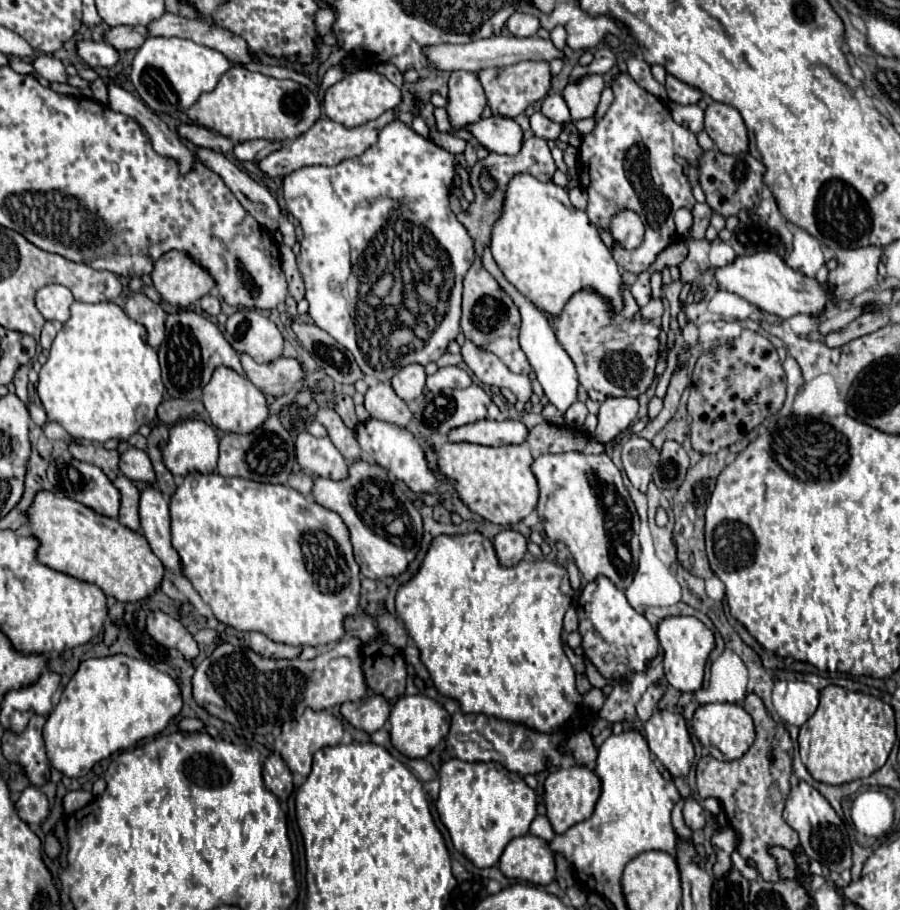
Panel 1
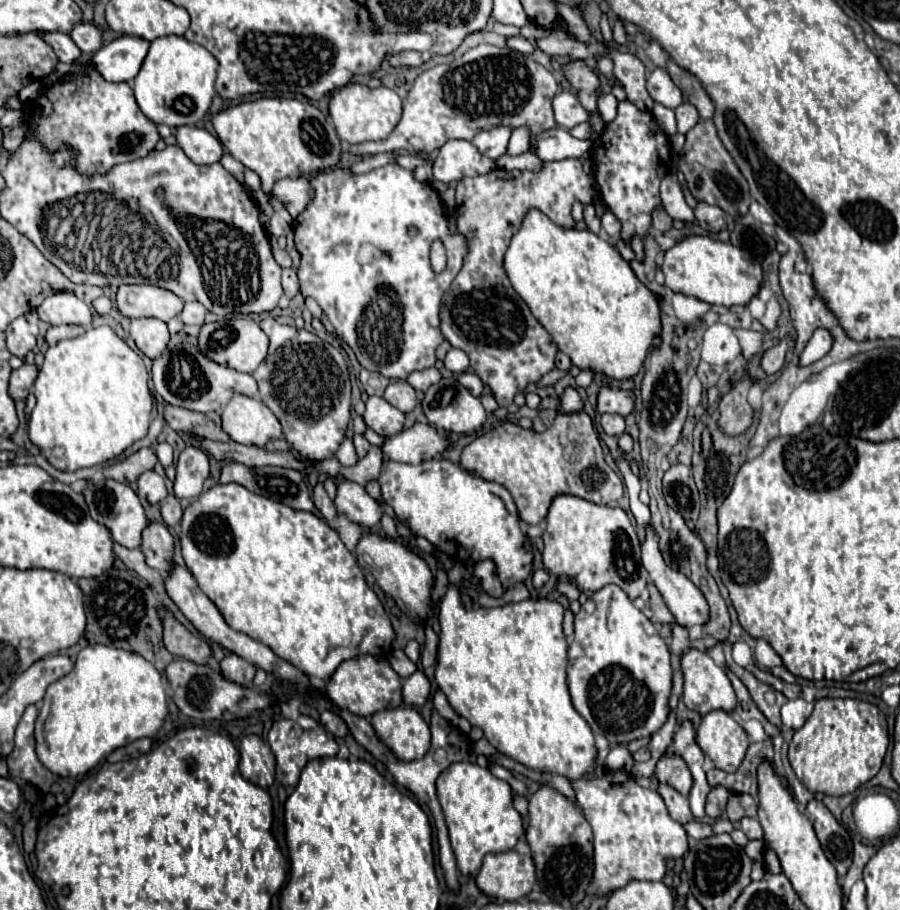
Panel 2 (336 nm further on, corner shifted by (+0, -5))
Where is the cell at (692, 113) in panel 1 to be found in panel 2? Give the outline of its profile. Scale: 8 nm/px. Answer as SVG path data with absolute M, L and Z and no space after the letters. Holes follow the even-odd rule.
M689 102L679 104L675 108L675 114L677 114L677 132L681 132L681 134L685 134L687 130L691 130L697 124L697 120L699 120L699 112Z

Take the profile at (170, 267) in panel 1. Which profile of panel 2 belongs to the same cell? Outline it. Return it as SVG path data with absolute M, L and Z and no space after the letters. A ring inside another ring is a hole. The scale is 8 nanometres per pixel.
M149 284L119 286L115 302L117 310L125 318L159 318L169 322L183 310L181 298L169 290Z

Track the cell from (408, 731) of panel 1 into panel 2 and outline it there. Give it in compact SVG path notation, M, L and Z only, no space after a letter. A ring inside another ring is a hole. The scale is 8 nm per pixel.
M399 706L375 712L371 716L371 726L375 728L377 738L391 748L399 760L419 760L429 750L429 726L415 708Z

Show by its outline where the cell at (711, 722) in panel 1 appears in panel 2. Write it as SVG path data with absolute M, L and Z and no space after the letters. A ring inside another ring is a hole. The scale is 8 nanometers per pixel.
M713 710L697 728L697 744L719 770L735 772L749 748L749 736L731 714Z

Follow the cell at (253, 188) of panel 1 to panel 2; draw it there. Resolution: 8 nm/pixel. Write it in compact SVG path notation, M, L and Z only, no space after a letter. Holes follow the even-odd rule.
M277 206L275 214L269 220L269 232L279 238L279 236L287 236L291 230L293 230L293 218L283 206Z

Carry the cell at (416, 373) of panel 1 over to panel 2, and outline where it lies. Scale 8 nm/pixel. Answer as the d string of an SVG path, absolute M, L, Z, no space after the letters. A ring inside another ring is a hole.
M393 380L389 382L387 390L383 392L383 398L393 404L395 408L399 408L401 412L411 412L417 404L417 398L415 398L415 390L411 384L403 382L403 380Z

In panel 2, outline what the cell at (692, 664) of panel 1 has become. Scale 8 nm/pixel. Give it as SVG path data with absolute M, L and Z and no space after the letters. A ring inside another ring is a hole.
M687 650L681 658L685 674L683 702L689 710L701 716L711 710L731 712L737 706L737 698L727 674L701 650Z

